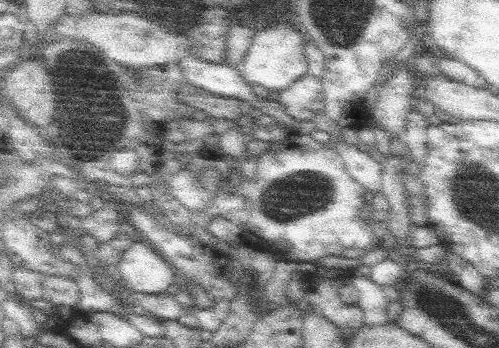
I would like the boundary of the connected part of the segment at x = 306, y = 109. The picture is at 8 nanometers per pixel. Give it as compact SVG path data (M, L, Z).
M307 73L280 93L279 102L296 121L314 120L315 113L324 109L323 90L322 78Z

